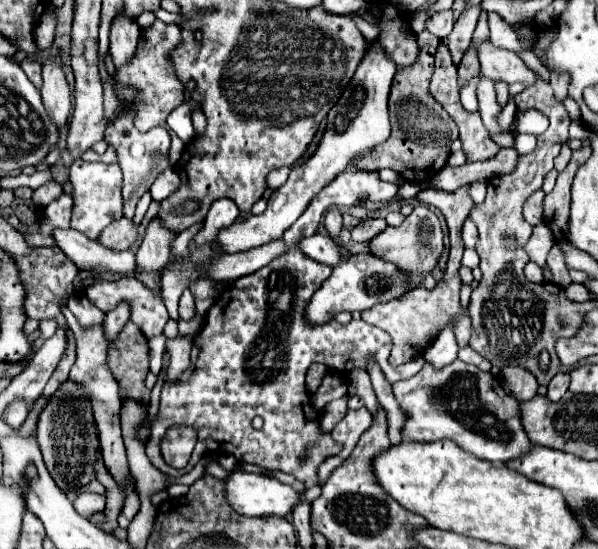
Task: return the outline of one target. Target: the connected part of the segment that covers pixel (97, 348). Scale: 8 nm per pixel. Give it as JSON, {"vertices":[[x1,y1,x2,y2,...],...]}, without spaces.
{"vertices":[[64,306,64,316,76,336,76,362,70,370,70,376,68,380,76,380,76,384,80,384,86,392,88,392,88,402,92,406,92,412,94,412,94,418,96,418,96,424,98,424,98,430,100,430,100,444,102,444,102,454,104,454,104,464,106,468,110,470,110,474,114,476,118,488,124,492,124,504,122,504,122,510,120,510,120,516,118,516,118,526,120,528,128,528,128,524,132,522,132,518,138,514,140,510,140,500,136,496,136,486,130,478,130,468,128,468,128,458,126,458,126,448,124,448,124,442,122,442,122,434,120,434,120,396,118,396,118,384,116,384,116,378,112,376,110,368,108,368,108,342,104,338,104,332,102,332,102,326,94,326,94,328,88,328,88,330,82,330,76,322,76,318,72,316,72,312]]}

